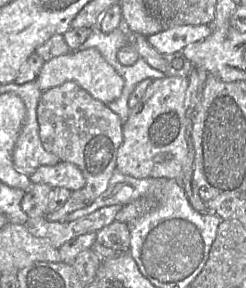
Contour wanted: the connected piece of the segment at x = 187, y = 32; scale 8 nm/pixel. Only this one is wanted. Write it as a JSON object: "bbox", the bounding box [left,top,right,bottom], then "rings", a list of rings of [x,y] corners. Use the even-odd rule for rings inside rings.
{"bbox":[147,25,212,54],"rings":[[[184,25],[164,28],[147,37],[148,43],[159,53],[173,54],[206,39],[212,32],[212,25]]]}

